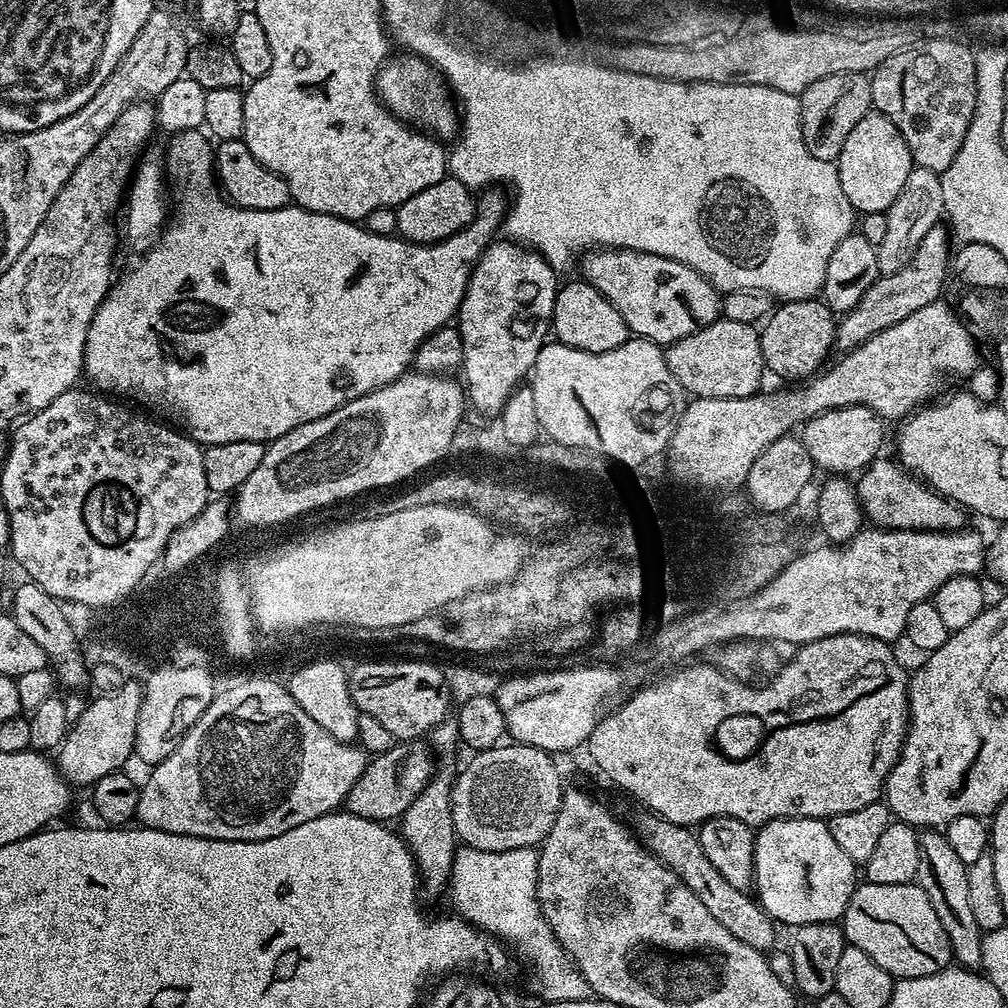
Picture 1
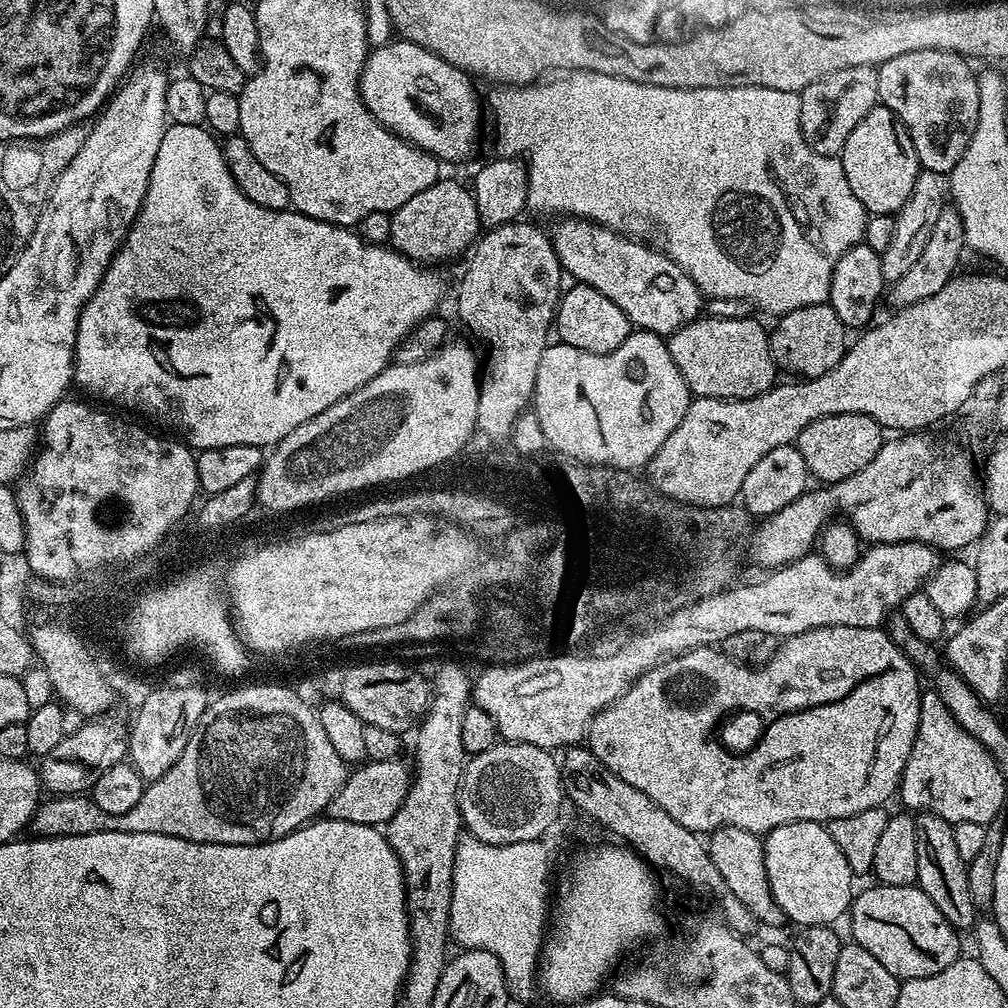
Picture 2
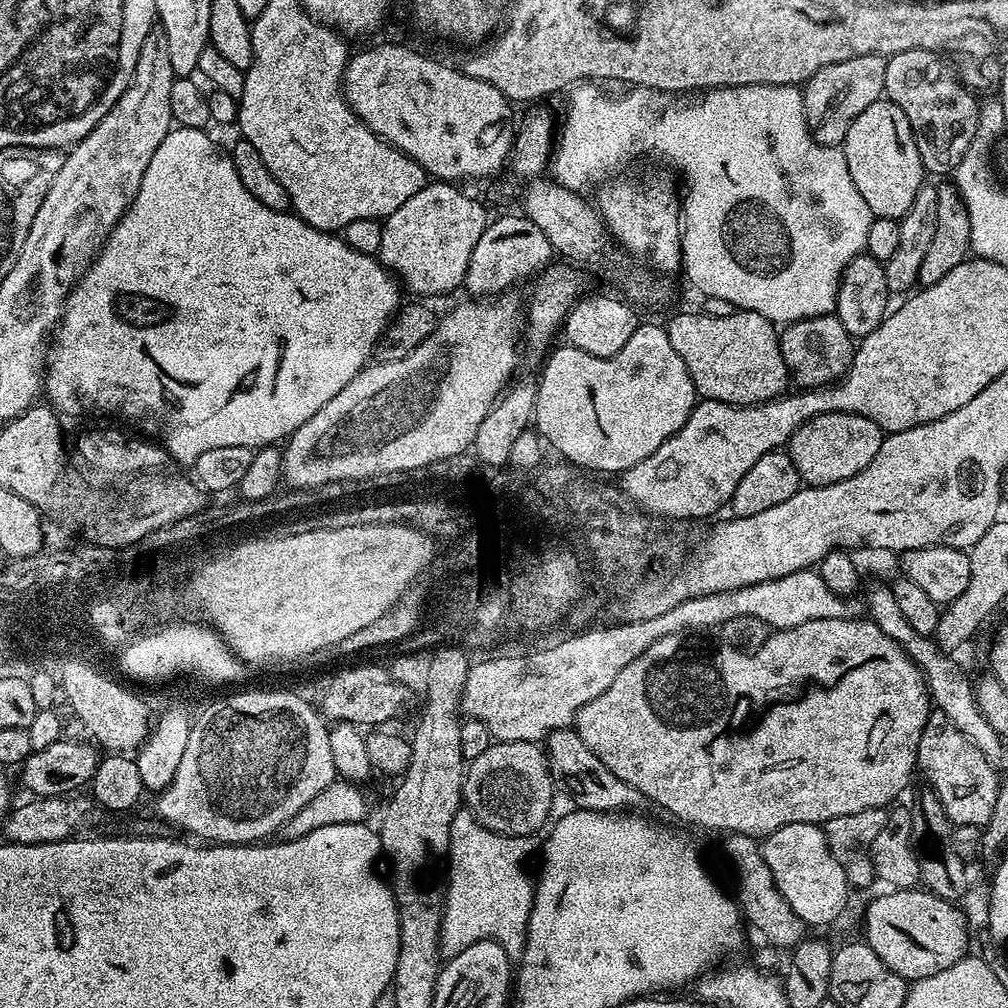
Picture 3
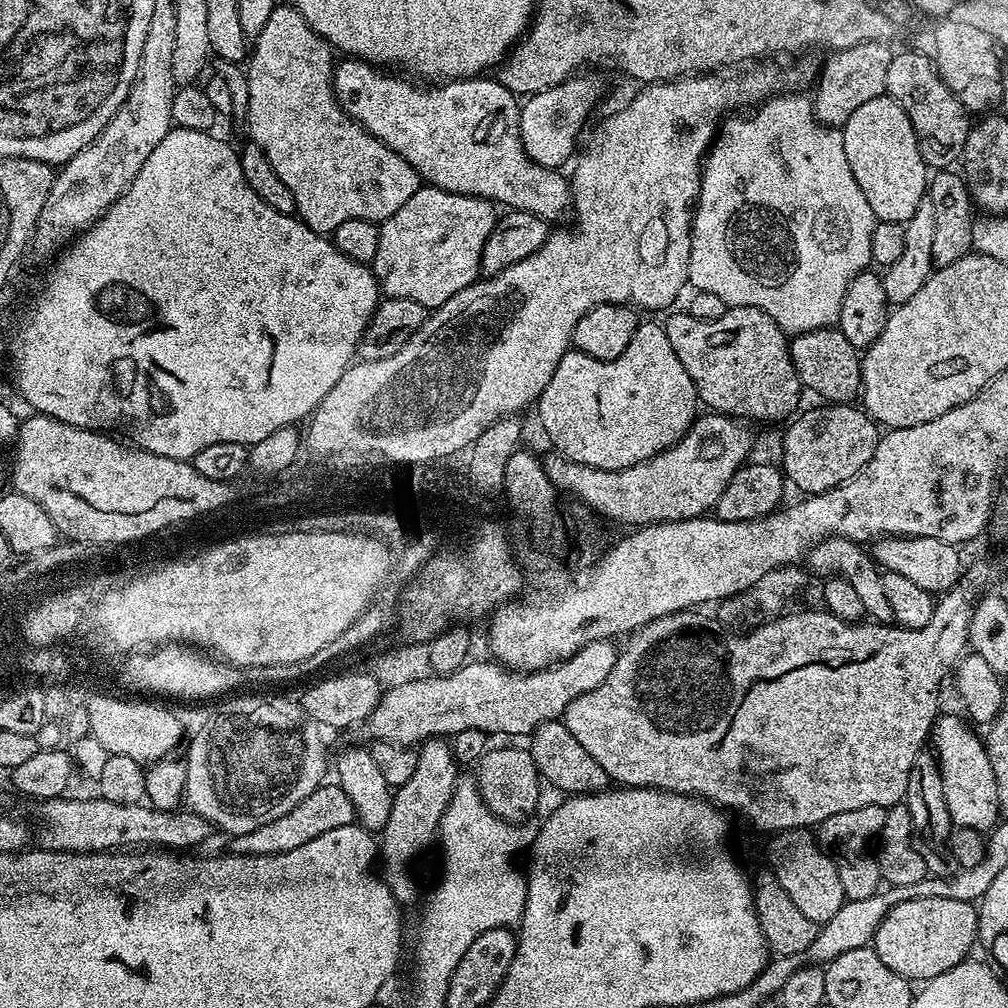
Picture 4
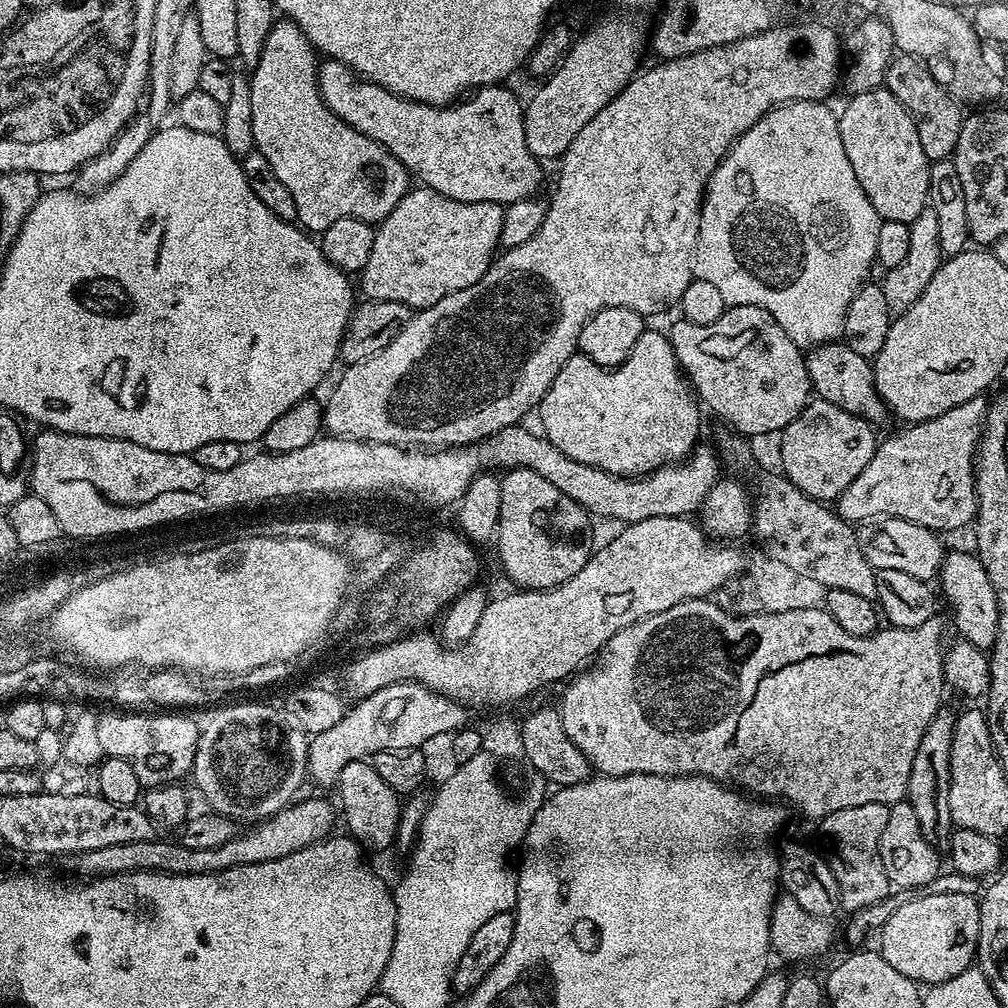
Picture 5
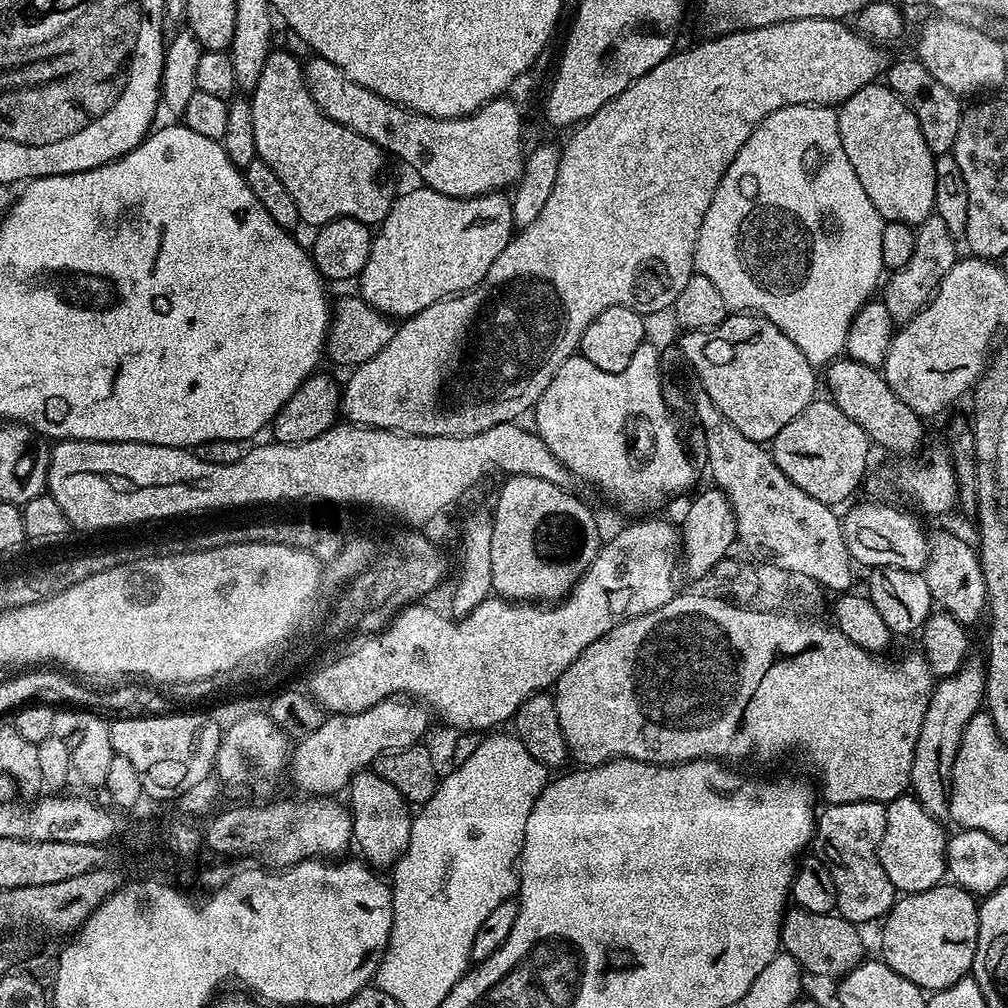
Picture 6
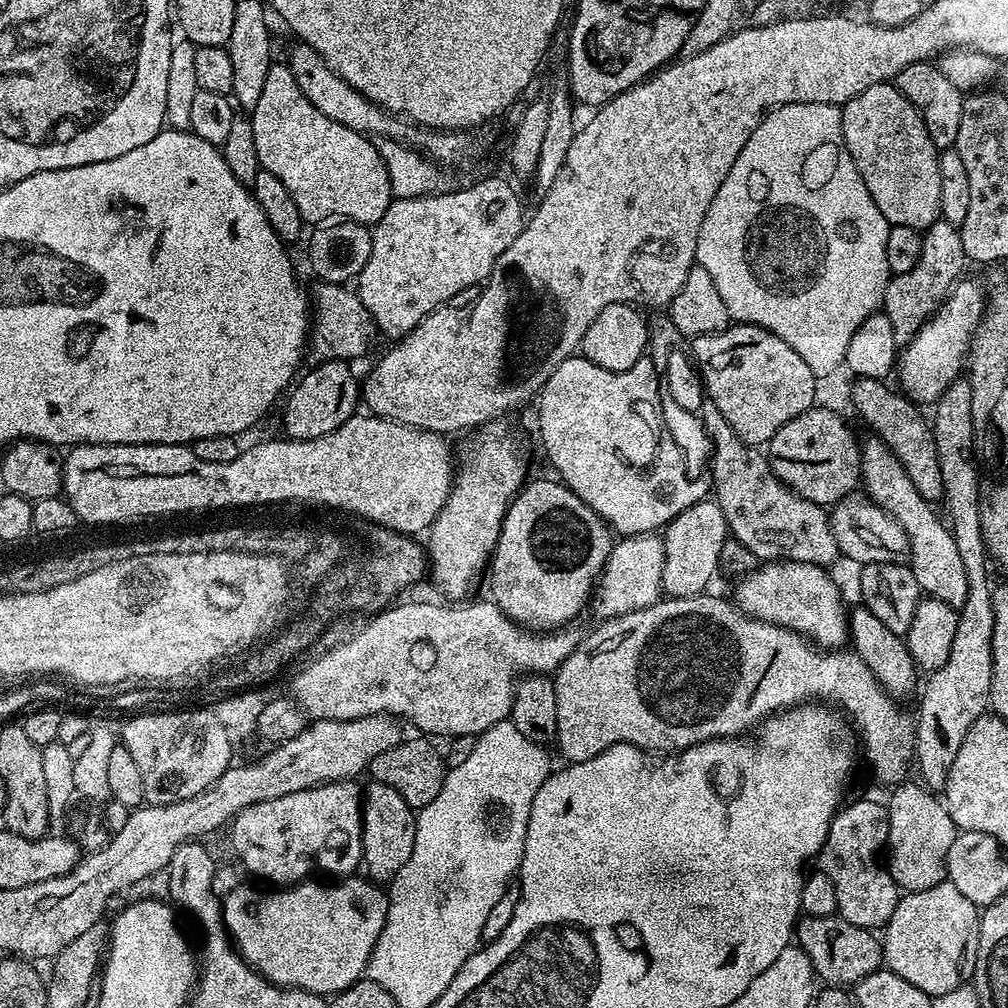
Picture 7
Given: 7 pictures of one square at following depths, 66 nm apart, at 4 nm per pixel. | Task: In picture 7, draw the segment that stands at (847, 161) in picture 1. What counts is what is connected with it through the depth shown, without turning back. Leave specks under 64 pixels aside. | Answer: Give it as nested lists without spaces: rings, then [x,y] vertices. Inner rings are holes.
[[[895,83],[875,84],[862,90],[862,94],[850,98],[840,108],[840,125],[846,150],[850,150],[850,158],[854,158],[858,174],[862,174],[862,182],[866,182],[870,198],[874,198],[874,206],[882,210],[882,218],[886,218],[889,225],[897,224],[926,230],[935,220],[941,219],[938,202],[940,152],[934,146],[934,142],[930,142],[930,134],[926,134],[926,126],[918,110],[910,106],[910,102],[896,89]]]

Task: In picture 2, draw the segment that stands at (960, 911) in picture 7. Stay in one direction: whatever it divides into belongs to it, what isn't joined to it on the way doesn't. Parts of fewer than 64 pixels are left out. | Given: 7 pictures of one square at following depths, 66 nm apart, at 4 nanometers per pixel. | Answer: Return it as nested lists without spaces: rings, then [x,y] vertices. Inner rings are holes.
[[[879,882],[873,885],[873,888],[868,888],[865,892],[857,891],[850,905],[851,939],[855,943],[868,950],[874,958],[878,958],[878,962],[882,962],[886,970],[901,982],[914,978],[930,978],[956,961],[961,955],[960,940],[956,937],[959,935],[957,929],[942,914],[937,901],[932,901],[920,886],[890,886]]]

